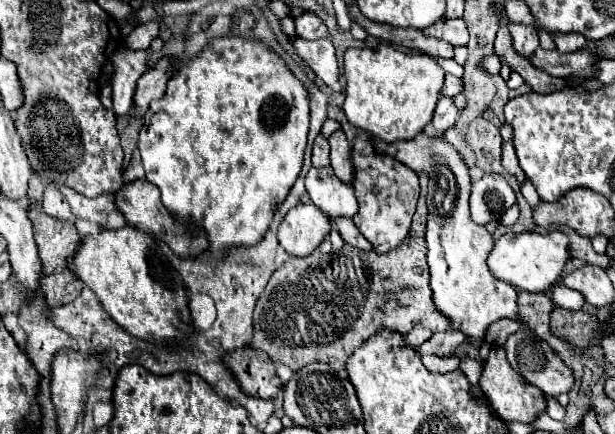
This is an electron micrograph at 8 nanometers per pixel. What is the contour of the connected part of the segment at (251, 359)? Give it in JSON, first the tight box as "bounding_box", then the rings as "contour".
{"bounding_box":[225,347,283,399],"contour":[[[247,347],[247,349],[237,349],[235,353],[229,353],[225,357],[227,367],[233,371],[237,377],[243,393],[261,397],[261,399],[273,399],[279,389],[283,387],[275,365],[267,353]]]}

